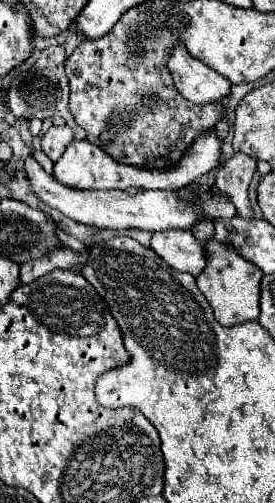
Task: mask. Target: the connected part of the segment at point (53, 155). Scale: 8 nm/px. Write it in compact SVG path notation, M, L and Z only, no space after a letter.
M51 127L43 135L39 135L41 149L51 161L57 161L71 141L73 141L73 131L69 127Z

